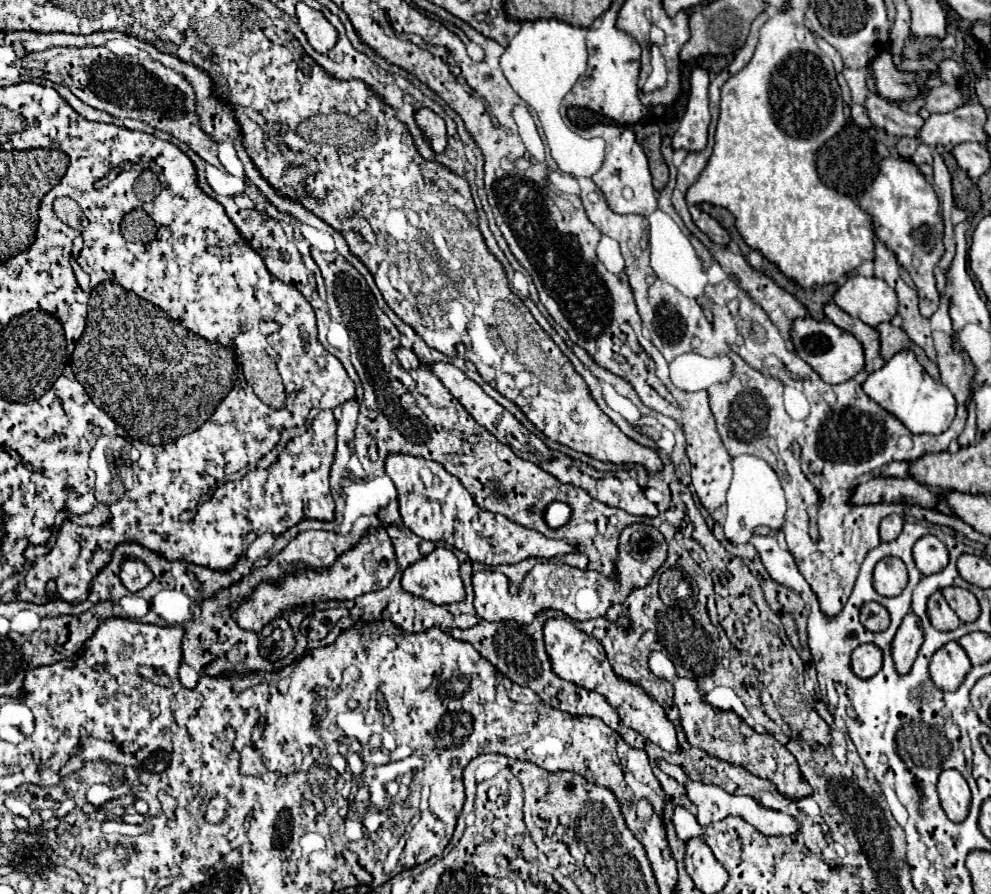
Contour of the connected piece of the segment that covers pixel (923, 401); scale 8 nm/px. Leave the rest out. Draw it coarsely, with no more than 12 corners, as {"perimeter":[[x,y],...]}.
{"perimeter":[[900,351],[862,387],[916,435],[944,433],[956,399]]}

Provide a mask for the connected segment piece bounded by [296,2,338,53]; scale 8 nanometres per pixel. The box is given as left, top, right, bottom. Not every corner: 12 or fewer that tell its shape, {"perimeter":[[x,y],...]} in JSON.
{"perimeter":[[301,2],[296,15],[310,45],[328,53],[338,31],[322,11]]}

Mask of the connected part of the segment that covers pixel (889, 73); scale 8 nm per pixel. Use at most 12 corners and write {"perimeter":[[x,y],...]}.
{"perimeter":[[890,51],[872,59],[876,95],[890,103],[926,97],[930,71],[900,71]]}

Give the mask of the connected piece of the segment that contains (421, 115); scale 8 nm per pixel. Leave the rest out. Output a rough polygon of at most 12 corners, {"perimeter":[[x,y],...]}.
{"perimeter":[[420,109],[416,121],[436,153],[446,149],[446,125],[430,109]]}

